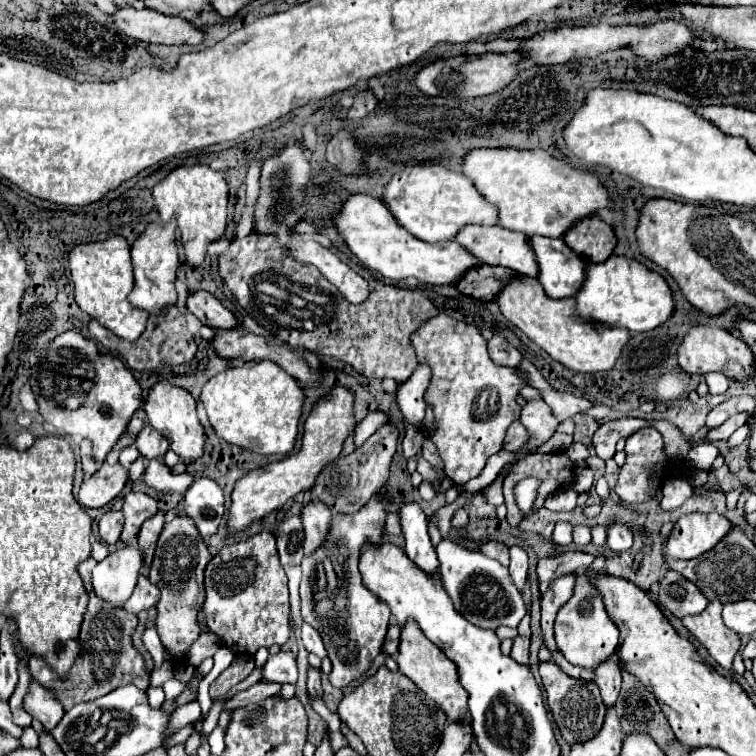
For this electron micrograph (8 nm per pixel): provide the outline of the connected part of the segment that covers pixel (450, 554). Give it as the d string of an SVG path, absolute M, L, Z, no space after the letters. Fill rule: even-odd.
M442 539L436 547L436 553L440 561L438 575L454 603L454 609L464 615L464 619L482 629L496 629L500 625L518 627L520 619L526 615L526 605L520 591L512 585L508 567L502 567L484 553L466 549L464 545L458 545L450 539Z

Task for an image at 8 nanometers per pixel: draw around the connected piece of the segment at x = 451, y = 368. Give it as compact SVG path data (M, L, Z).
M444 313L420 325L420 329L412 333L410 345L414 347L418 363L428 365L432 371L430 385L424 393L426 405L430 405L434 411L434 429L430 431L430 439L444 461L446 475L454 483L466 483L472 477L478 477L482 467L486 465L486 459L502 449L506 429L519 419L522 408L516 402L516 397L520 389L528 385L526 375L514 367L502 367L492 363L486 351L486 339L480 335L480 331L470 323L454 321Z

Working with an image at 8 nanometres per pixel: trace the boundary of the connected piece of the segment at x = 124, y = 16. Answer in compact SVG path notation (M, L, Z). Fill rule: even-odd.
M118 7L110 15L112 23L128 37L142 43L164 43L164 45L198 45L202 33L182 17L170 17L152 9Z

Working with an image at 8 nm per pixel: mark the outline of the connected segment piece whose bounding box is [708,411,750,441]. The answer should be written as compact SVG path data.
M744 411L744 413L738 413L738 415L732 415L730 419L726 419L720 427L716 427L716 429L710 429L710 433L708 433L708 437L710 439L728 439L740 425L744 425L746 423L746 419L750 417L750 413L748 411Z

